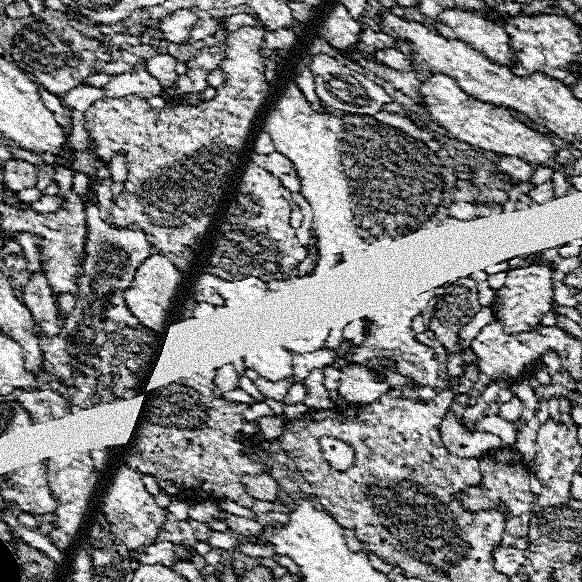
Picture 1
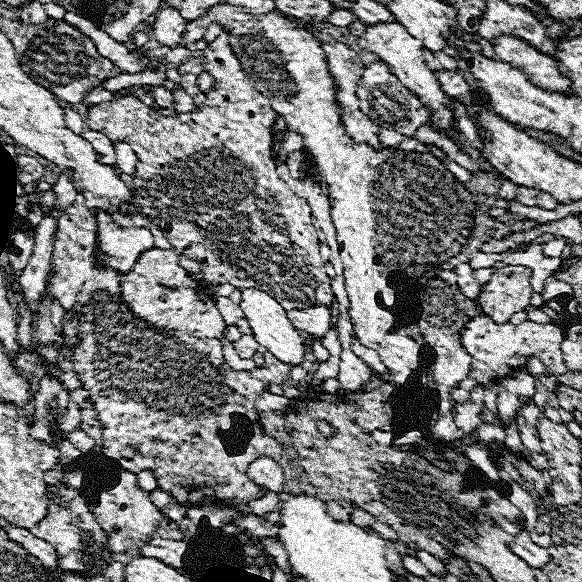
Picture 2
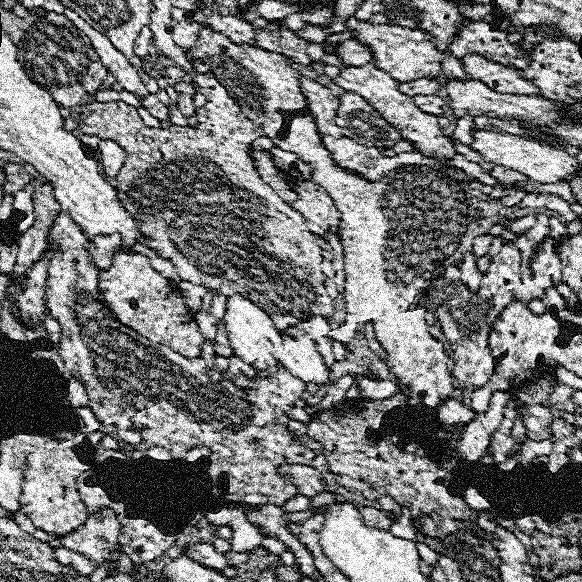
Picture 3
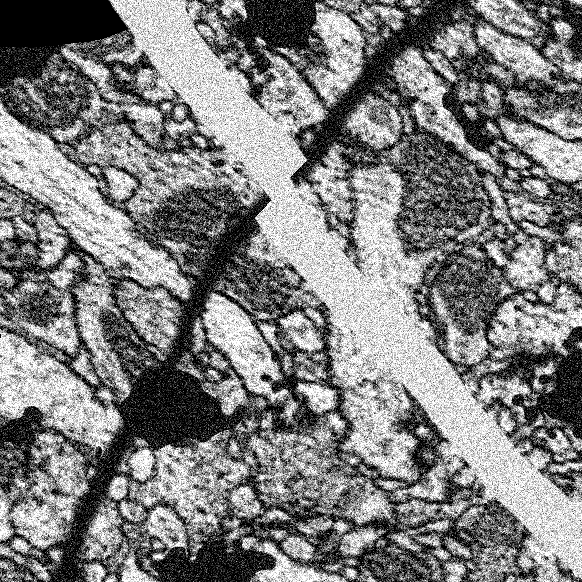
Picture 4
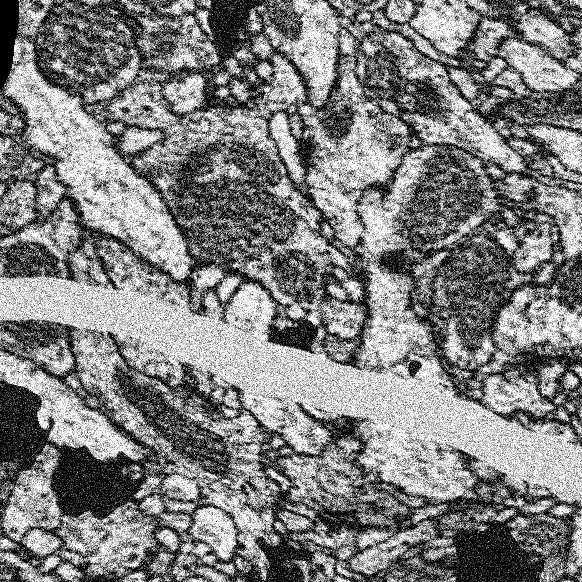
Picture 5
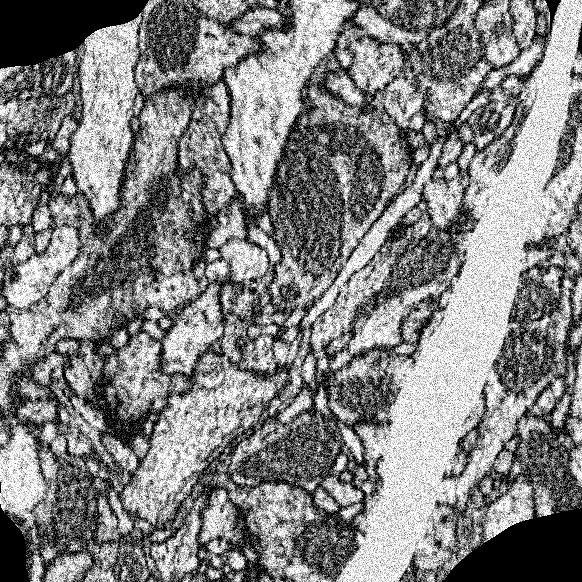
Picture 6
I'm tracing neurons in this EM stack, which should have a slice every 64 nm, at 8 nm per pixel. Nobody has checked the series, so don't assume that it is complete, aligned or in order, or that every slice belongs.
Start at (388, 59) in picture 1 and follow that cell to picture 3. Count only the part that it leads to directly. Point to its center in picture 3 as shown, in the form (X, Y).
(433, 105)

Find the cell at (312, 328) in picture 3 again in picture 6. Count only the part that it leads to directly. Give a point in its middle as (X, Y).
(258, 354)

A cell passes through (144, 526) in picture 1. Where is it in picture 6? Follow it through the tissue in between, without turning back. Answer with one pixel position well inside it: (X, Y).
(4, 193)

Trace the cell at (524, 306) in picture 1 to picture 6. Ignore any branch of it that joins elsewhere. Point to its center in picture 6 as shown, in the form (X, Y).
(344, 495)

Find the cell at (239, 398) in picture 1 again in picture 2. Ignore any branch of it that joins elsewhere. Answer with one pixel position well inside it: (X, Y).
(239, 364)

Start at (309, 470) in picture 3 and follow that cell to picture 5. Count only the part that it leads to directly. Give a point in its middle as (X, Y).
(293, 522)

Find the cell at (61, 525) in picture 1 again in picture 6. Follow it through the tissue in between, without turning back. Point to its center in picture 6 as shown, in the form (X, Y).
(36, 120)

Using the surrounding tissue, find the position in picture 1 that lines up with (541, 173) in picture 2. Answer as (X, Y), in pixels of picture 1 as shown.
(505, 139)

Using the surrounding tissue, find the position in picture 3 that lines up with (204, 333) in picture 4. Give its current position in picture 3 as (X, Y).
(224, 337)

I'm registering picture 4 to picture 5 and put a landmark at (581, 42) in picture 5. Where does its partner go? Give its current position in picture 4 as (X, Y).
(562, 33)

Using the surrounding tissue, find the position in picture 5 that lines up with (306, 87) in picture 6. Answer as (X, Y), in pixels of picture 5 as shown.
(132, 165)

